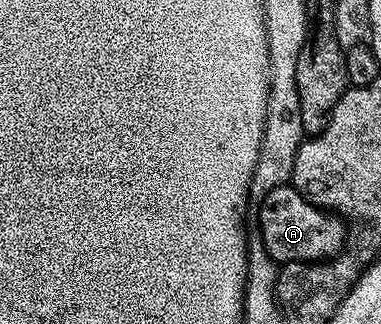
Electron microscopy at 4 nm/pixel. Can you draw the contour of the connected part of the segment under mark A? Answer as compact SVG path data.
M290 183L273 187L273 191L269 191L269 195L265 195L265 199L257 206L257 213L257 231L261 235L261 242L277 263L326 261L342 253L346 244L346 220L340 220L336 214L307 201Z

